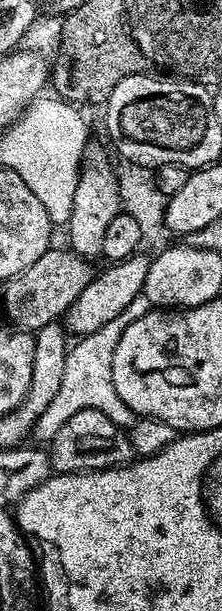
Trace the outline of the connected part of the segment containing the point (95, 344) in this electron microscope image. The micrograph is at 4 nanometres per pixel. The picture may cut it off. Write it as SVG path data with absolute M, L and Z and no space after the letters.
M144 294L137 295L113 321L108 321L96 333L88 333L77 340L78 344L71 346L66 353L64 361L64 381L60 381L60 389L56 397L52 397L52 403L40 413L40 417L34 425L32 432L35 440L49 441L60 433L60 425L72 417L72 413L80 413L80 409L96 409L104 413L120 428L129 429L134 426L136 416L134 410L124 401L120 401L120 393L116 393L116 385L112 381L112 353L116 353L116 345L120 345L120 337L132 321L144 317L151 310L148 297Z

